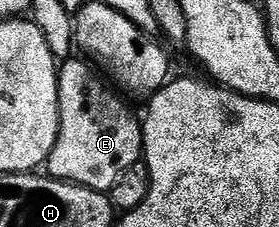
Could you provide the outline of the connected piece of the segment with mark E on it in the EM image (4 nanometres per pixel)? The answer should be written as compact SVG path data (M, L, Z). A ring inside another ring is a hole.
M72 56L59 67L60 131L48 157L46 170L51 177L70 182L73 186L108 192L111 191L114 180L118 180L118 176L122 176L126 168L141 161L144 152L144 127L138 114L123 102L125 99L87 61L84 62L79 62L76 56Z

